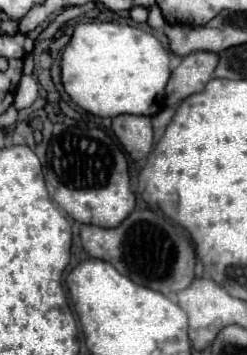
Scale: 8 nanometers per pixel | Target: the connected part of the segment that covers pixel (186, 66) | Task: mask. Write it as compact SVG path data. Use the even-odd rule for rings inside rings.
M195 51L183 57L181 65L173 71L171 81L167 83L167 105L177 107L189 95L199 93L213 77L217 65L219 55L209 51Z

